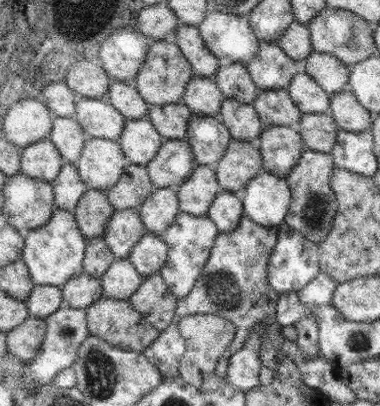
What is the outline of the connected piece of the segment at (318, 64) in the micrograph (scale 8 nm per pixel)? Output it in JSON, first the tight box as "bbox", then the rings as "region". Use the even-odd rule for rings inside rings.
{"bbox":[299,49,349,96],"region":[[[311,49],[299,68],[328,96],[346,90],[349,68],[332,55]]]}

